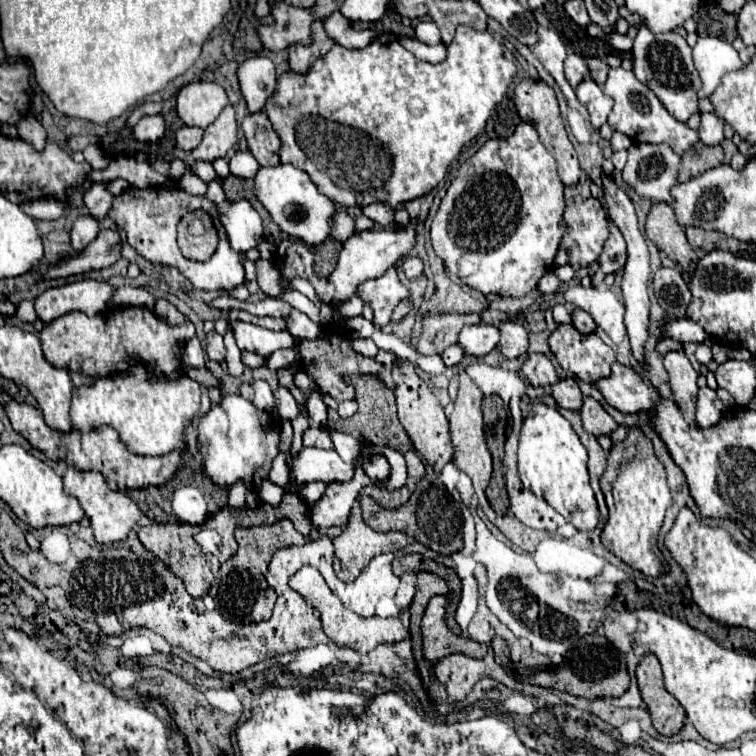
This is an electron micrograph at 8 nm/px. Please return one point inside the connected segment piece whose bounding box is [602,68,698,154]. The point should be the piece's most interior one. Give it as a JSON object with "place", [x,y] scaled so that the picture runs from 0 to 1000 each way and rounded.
{"place":[843,148]}

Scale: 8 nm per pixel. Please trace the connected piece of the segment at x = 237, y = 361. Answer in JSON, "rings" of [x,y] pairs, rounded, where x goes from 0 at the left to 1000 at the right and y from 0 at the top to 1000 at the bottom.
{"rings":[[[307,426],[302,431],[302,439],[296,444],[296,455],[299,455],[299,481],[302,481],[302,492],[304,497],[320,497],[323,492],[323,479],[320,479],[320,468],[312,458],[312,447],[310,447],[310,439],[307,439]]]}

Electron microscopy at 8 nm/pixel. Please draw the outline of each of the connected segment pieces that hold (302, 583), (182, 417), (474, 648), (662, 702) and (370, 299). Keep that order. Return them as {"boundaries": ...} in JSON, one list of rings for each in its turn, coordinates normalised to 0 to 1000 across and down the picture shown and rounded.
{"boundaries":[[[[402,749],[397,751],[386,765],[384,765],[384,778],[392,780],[405,796],[410,796],[418,810],[423,812],[423,820],[426,820],[426,831],[431,836],[431,841],[447,852],[447,854],[466,854],[468,860],[474,860],[476,865],[484,865],[489,862],[492,857],[497,857],[500,852],[526,852],[537,844],[542,844],[540,833],[534,831],[534,825],[529,823],[529,817],[503,817],[503,815],[489,815],[489,817],[481,817],[481,815],[474,815],[471,810],[455,804],[452,794],[439,786],[439,780],[434,778],[434,772],[429,770],[426,759],[413,751],[413,749]]],[[[183,487],[177,492],[132,500],[122,511],[98,513],[98,519],[95,519],[95,537],[93,537],[93,553],[95,553],[95,563],[101,569],[106,569],[106,571],[124,569],[132,561],[148,563],[156,571],[159,585],[175,601],[212,603],[212,601],[222,601],[222,598],[233,595],[241,587],[243,566],[262,548],[262,542],[265,542],[265,508],[259,503],[251,503],[251,500],[241,497],[238,503],[222,505],[220,500],[196,497],[196,492],[190,487]]],[[[574,788],[561,810],[556,833],[561,844],[561,870],[563,873],[582,873],[593,865],[611,865],[627,870],[638,870],[644,864],[644,854],[623,845],[611,845],[595,836],[595,831],[587,823],[587,788]]],[[[865,865],[852,868],[852,873],[844,878],[841,897],[844,897],[849,926],[854,929],[854,937],[862,947],[865,963],[878,974],[894,971],[905,958],[907,942],[899,934],[899,929],[881,915],[876,902],[873,876]]],[[[508,362],[492,370],[484,370],[474,378],[474,389],[495,410],[495,431],[505,434],[516,426],[521,405],[542,389],[542,384],[529,373],[526,362]]]]}

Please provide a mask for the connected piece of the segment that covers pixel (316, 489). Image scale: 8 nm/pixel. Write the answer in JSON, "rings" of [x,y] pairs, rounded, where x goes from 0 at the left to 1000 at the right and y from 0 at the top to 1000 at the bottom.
{"rings":[[[423,638],[423,640],[407,640],[407,643],[399,643],[397,656],[399,656],[399,661],[402,661],[405,667],[413,669],[415,664],[421,664],[421,661],[429,656],[431,646],[434,646],[431,638]]]}

